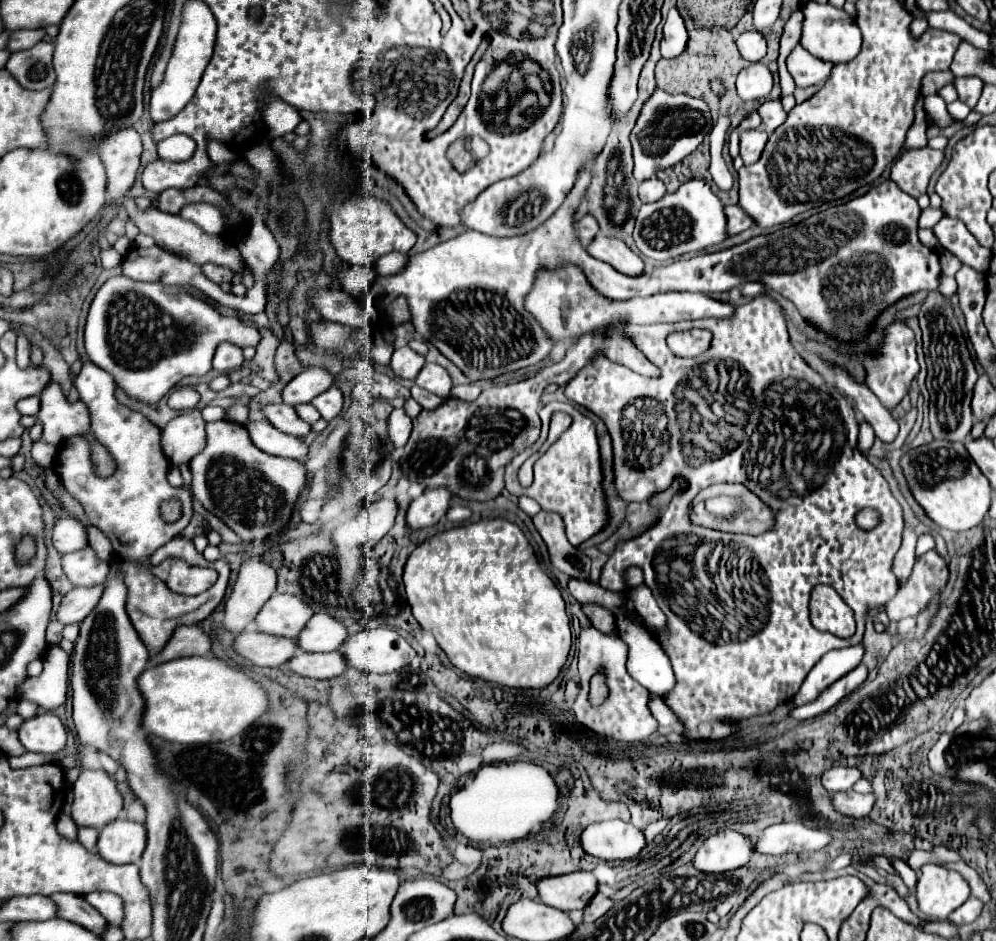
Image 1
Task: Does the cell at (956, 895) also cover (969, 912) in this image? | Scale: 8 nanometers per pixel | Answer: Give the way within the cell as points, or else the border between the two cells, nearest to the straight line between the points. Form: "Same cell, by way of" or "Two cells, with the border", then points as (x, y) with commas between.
Two cells, with the border (947, 920), (958, 907), (965, 904), (971, 895)

